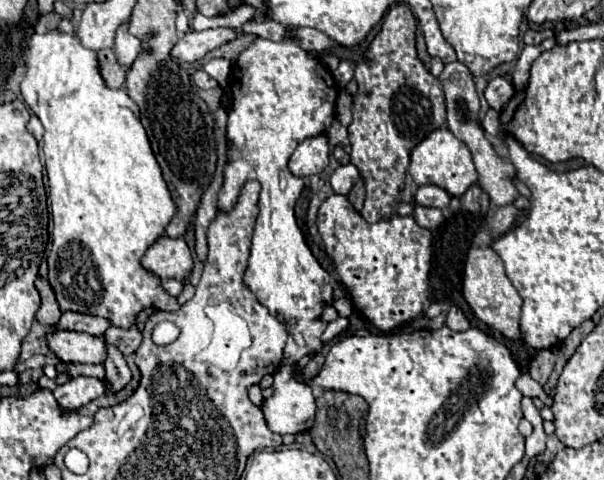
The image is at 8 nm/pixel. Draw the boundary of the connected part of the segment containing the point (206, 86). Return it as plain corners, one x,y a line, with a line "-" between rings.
196,70
196,74
192,76
194,78
194,82
196,82
196,86
198,88
202,88
202,90
210,90
210,88
218,88
218,82
214,80
214,78
210,78
204,70

